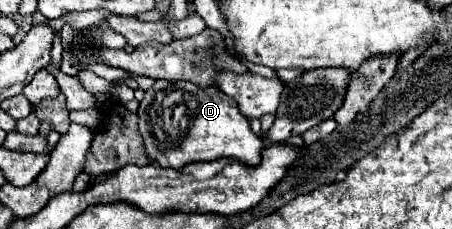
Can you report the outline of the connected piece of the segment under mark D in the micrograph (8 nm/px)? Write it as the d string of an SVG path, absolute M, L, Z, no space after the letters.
M155 80L155 84L145 92L145 98L139 104L139 132L145 140L145 150L153 162L157 162L163 168L183 168L191 162L209 162L217 158L237 158L245 160L245 164L257 164L261 160L263 140L253 134L249 120L241 116L237 102L233 98L225 96L217 86L201 88L191 82L169 82L169 80Z

